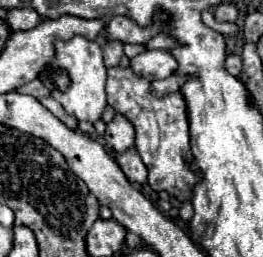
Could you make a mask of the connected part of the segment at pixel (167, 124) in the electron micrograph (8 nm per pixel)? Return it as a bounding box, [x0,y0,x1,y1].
[107,67,199,201]

